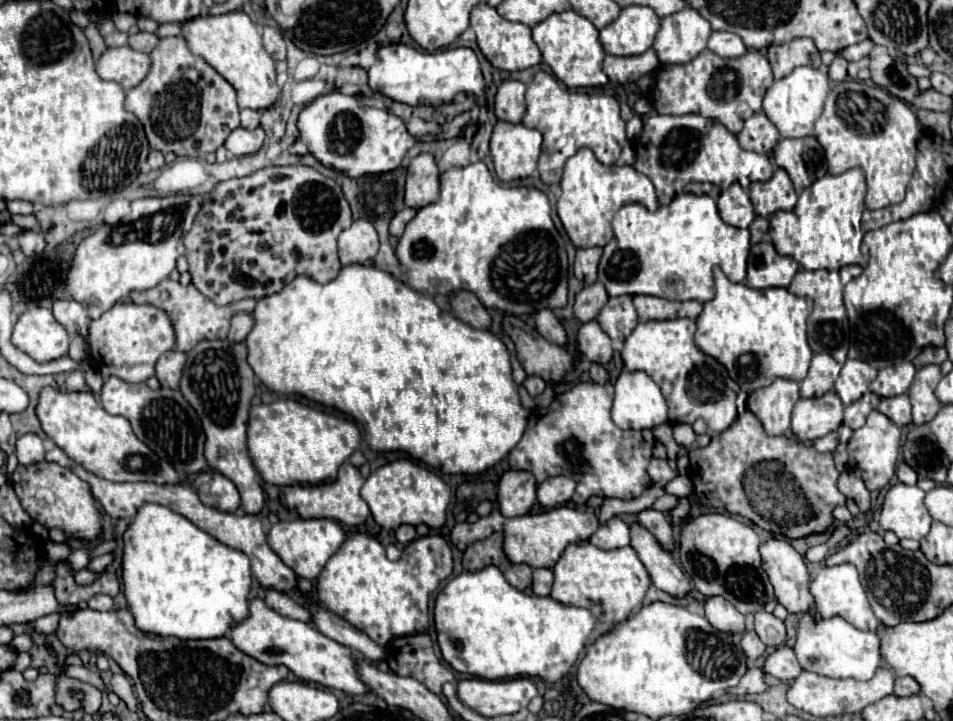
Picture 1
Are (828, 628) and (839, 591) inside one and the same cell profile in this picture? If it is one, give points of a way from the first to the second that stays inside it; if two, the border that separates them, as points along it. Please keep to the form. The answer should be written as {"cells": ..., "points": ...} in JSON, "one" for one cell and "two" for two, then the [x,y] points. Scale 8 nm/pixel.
{"cells":"two","points":[[816,614],[825,619],[836,616],[843,617],[845,621],[854,625],[857,629],[861,629],[861,631],[876,632]]}

